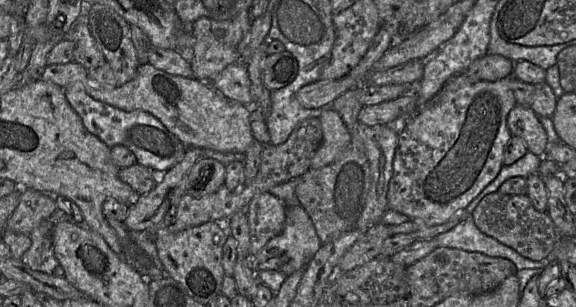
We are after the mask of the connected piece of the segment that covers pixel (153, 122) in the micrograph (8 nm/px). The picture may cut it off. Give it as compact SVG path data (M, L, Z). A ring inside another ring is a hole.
M81 84L64 88L70 106L82 119L85 128L103 141L109 148L123 145L136 157L136 162L157 173L169 171L181 162L188 150L176 135L170 132L154 115L141 110L126 111L89 96Z

